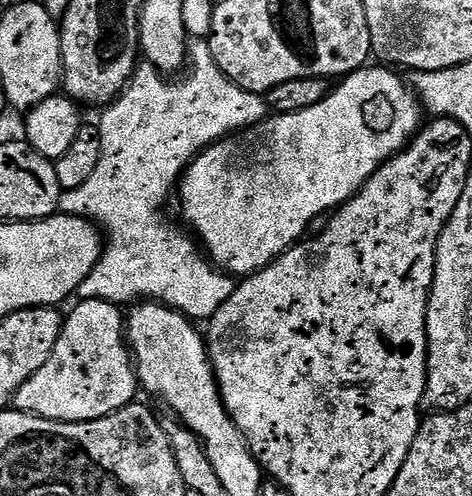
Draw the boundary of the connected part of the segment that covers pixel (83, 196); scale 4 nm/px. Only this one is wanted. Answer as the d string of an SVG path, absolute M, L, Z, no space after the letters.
M207 38L195 39L190 50L190 69L187 74L188 79L181 86L171 86L168 83L171 81L160 76L156 76L153 82L137 81L136 94L125 92L111 103L100 118L98 168L90 172L90 180L86 180L86 184L76 190L65 190L60 195L59 213L76 214L106 228L106 245L94 272L90 272L88 279L80 285L78 294L81 299L101 298L117 304L155 300L173 310L179 310L190 319L211 320L214 312L222 308L222 304L237 288L237 283L227 273L214 269L213 263L205 257L195 241L192 243L188 238L180 238L179 232L172 230L170 223L163 222L159 210L168 198L168 189L175 182L177 185L181 181L194 152L206 150L213 142L235 135L241 129L240 122L255 124L264 121L270 111L267 101L261 95L243 90L224 75L218 64L214 64Z

